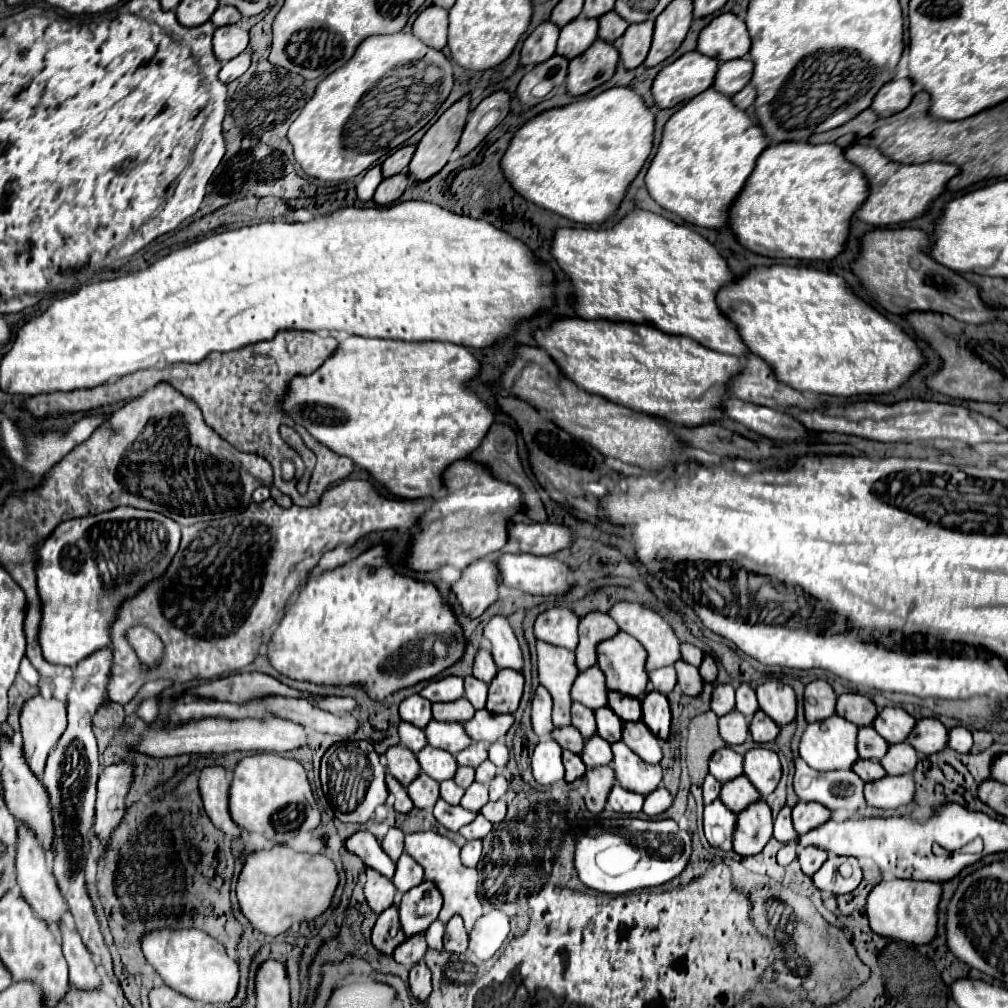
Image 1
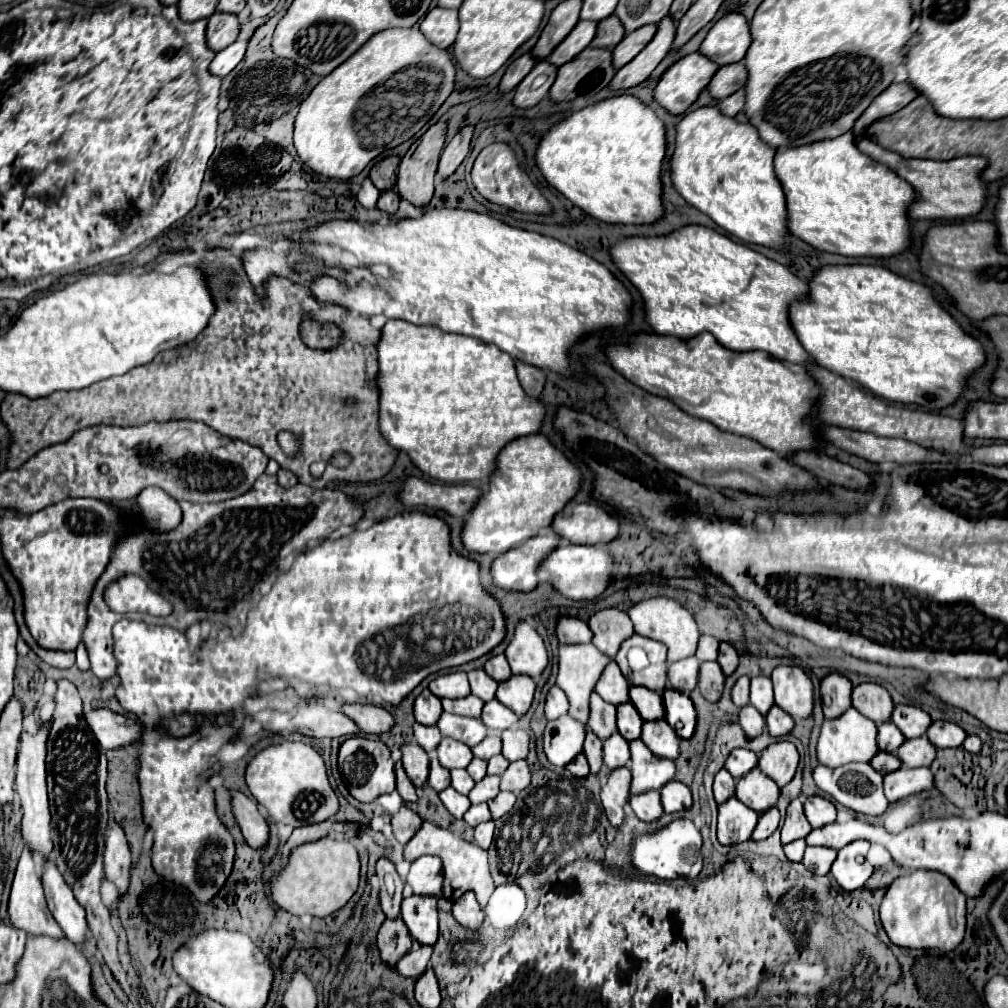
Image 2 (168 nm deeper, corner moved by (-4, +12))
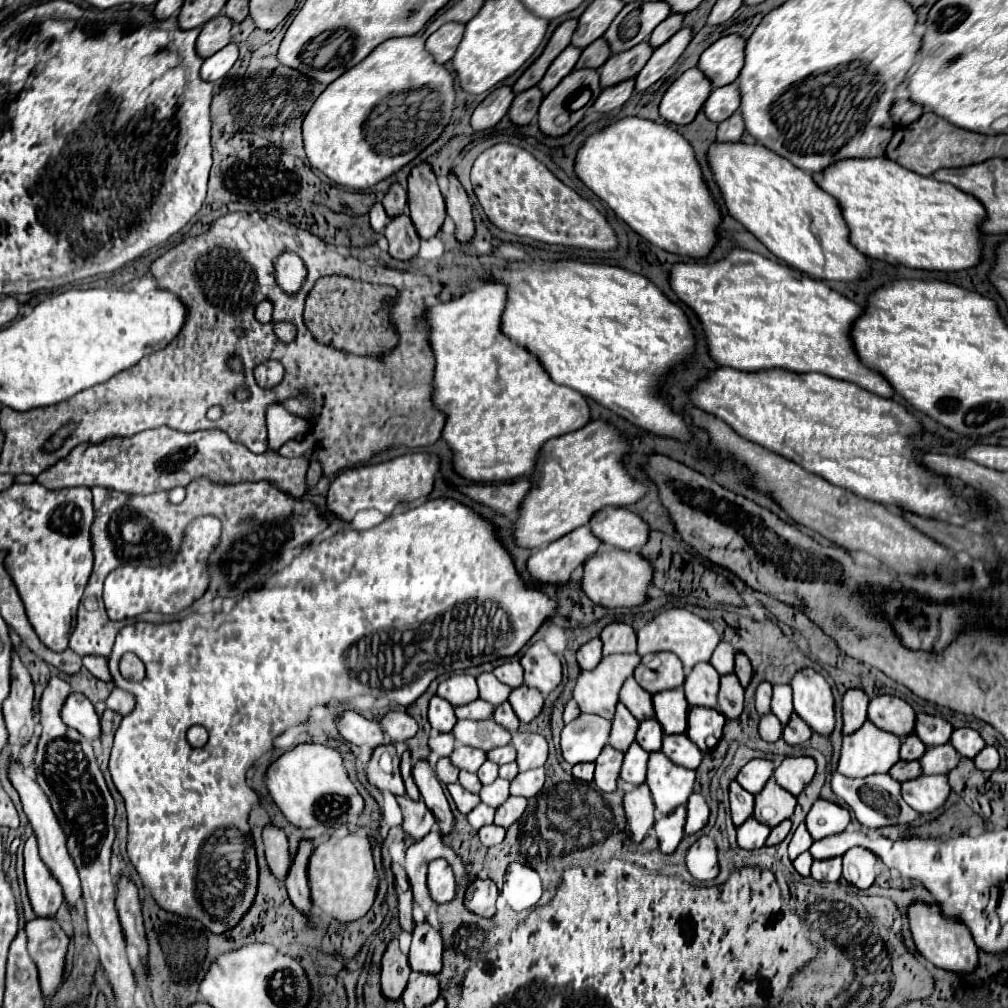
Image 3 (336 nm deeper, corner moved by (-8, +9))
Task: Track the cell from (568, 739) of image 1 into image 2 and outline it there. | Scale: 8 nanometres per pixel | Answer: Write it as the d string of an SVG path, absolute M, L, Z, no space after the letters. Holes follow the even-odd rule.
M587 730L587 738L583 742L583 754L587 756L589 764L591 764L591 772L599 772L601 768L601 740L591 732Z

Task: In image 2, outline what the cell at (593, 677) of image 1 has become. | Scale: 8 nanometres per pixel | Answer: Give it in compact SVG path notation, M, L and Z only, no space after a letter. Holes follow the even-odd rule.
M611 660L605 668L603 674L599 676L599 682L595 684L595 692L611 704L621 704L621 702L629 702L629 682L625 680L625 676L621 674L619 666Z

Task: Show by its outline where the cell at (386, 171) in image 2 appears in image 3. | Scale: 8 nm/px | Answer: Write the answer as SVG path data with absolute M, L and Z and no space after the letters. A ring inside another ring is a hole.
M399 183L391 185L391 189L387 191L385 199L383 199L383 207L387 211L389 217L399 217L405 213L407 207L407 193L403 191L403 187Z

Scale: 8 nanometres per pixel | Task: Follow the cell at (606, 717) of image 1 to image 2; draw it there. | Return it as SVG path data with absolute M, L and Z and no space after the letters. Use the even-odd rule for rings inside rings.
M623 702L617 704L617 730L625 740L635 740L641 734L641 724L643 718L639 716L639 712L635 710L635 706L631 702Z

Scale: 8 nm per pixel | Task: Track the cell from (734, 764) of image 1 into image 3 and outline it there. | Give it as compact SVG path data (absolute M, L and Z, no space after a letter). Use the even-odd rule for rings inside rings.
M753 759L749 761L739 777L737 777L737 783L747 789L749 793L761 793L763 791L763 785L767 785L767 781L773 777L773 771L775 771L775 763L769 761L769 759Z

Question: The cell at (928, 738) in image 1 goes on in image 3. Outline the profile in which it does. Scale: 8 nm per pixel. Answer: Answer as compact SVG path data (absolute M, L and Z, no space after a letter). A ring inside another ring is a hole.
M955 729L953 735L951 735L951 745L963 755L963 757L969 757L973 759L975 755L981 753L981 749L985 747L985 741L983 737L975 731L975 729Z

